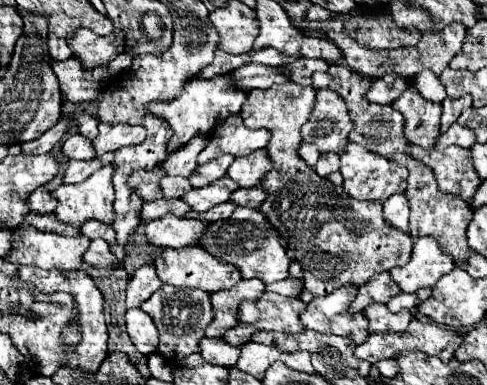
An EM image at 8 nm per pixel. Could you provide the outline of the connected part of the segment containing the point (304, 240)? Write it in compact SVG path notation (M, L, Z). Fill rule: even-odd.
M293 81L273 85L267 91L249 91L247 101L241 107L245 125L249 129L269 129L273 137L267 151L259 149L251 155L237 157L227 175L241 188L253 187L265 177L261 183L267 189L267 199L263 201L261 211L279 231L289 255L303 267L305 289L313 295L327 295L345 283L359 287L377 273L405 265L411 257L413 241L407 233L387 227L383 219L383 203L351 199L343 187L319 177L315 169L307 167L297 155L301 145L299 129L305 123L305 113L311 113L313 105L315 89L301 87Z

